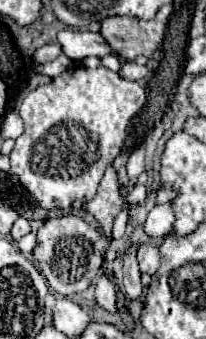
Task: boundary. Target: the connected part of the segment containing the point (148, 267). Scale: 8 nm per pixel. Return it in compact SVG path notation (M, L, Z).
M140 246L138 248L138 264L140 264L140 272L142 274L154 274L158 270L160 264L160 254L156 246Z

